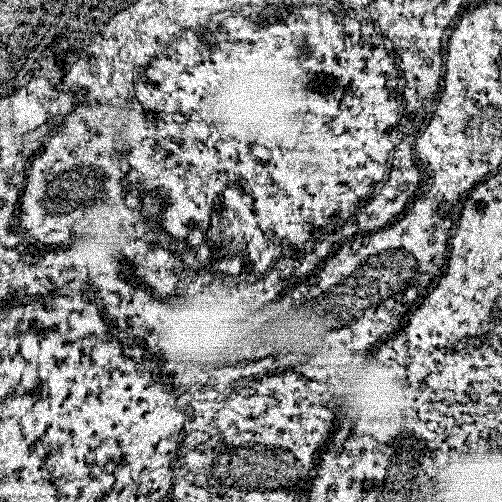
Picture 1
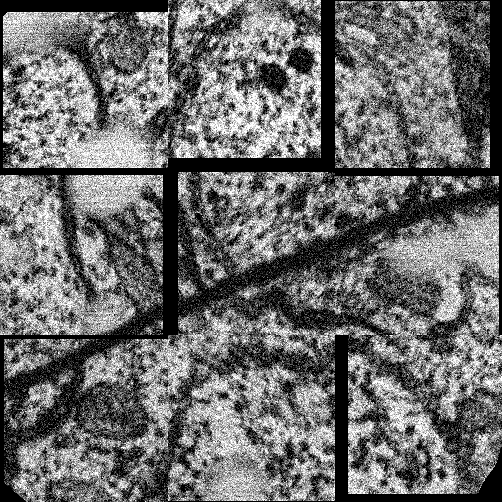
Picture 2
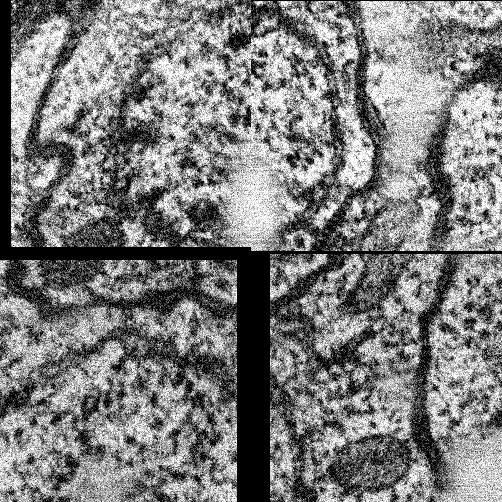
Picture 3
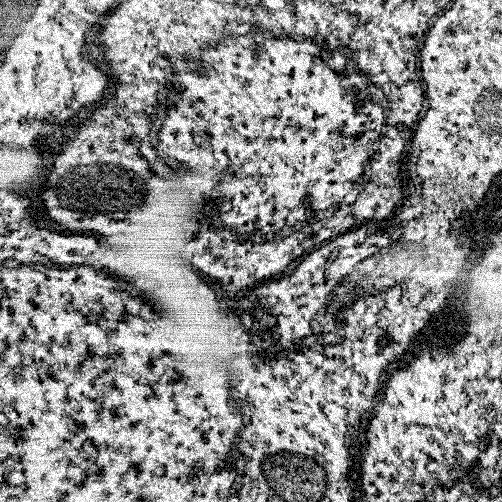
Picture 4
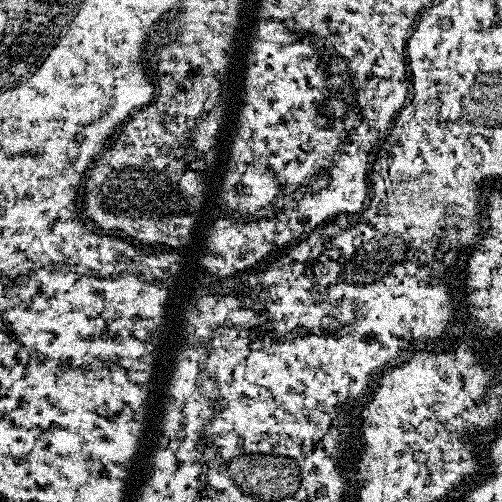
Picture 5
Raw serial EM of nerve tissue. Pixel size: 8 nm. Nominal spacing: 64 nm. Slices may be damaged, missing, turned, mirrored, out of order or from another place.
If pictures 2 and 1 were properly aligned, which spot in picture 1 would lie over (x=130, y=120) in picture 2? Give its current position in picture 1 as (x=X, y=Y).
(x=445, y=180)

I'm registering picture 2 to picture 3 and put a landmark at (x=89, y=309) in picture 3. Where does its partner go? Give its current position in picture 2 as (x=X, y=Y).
(x=368, y=327)

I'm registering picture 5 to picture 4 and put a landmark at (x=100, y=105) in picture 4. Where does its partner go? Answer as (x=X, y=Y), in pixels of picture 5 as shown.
(x=131, y=115)

